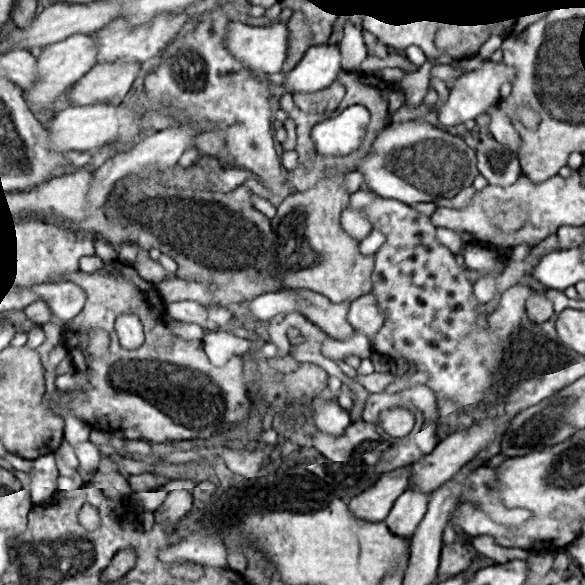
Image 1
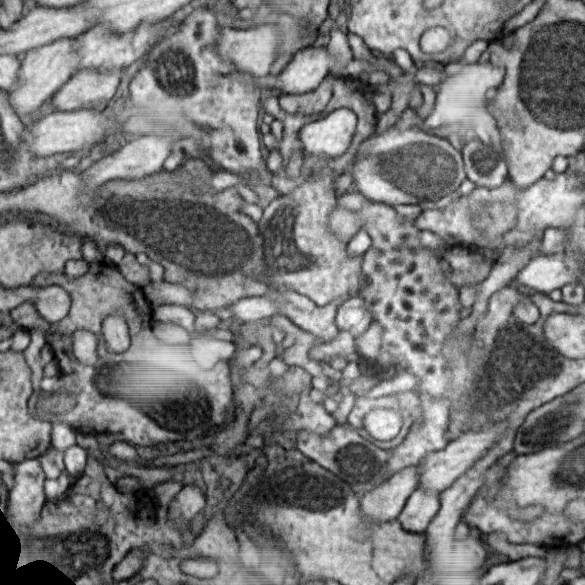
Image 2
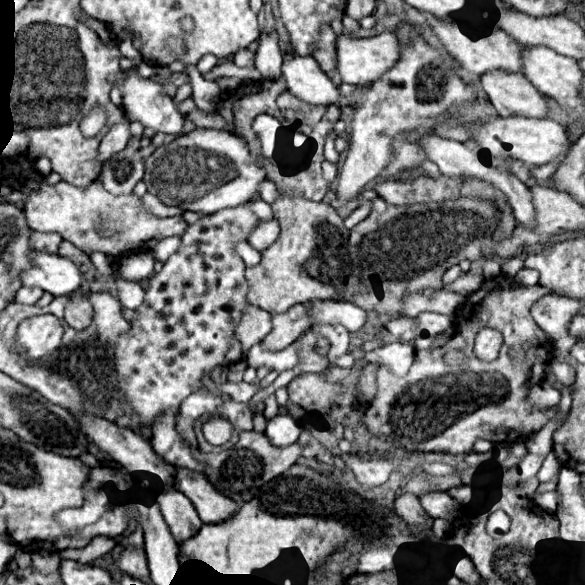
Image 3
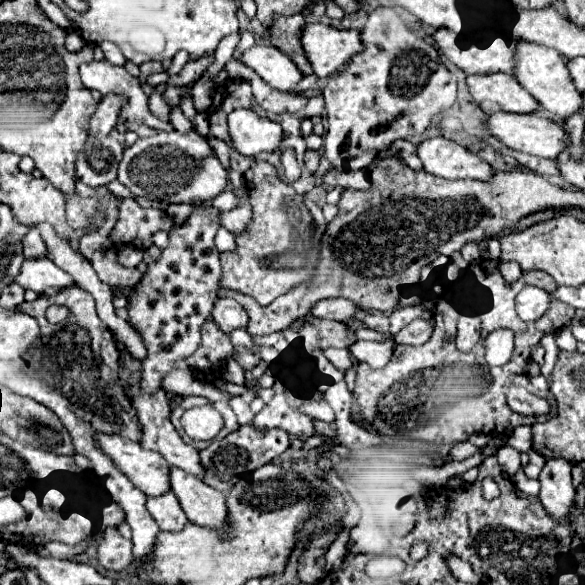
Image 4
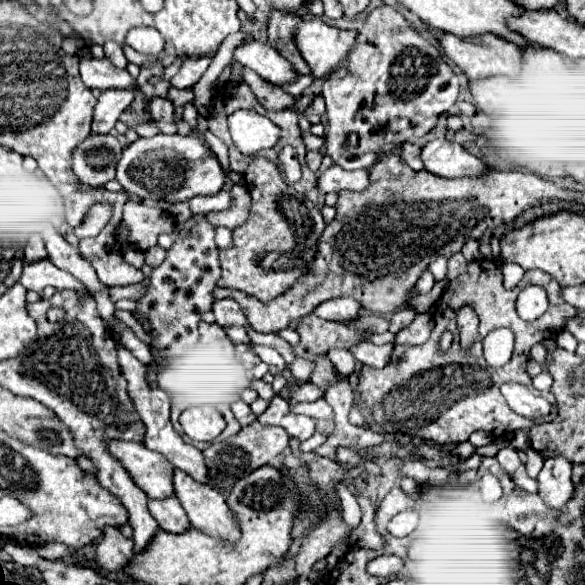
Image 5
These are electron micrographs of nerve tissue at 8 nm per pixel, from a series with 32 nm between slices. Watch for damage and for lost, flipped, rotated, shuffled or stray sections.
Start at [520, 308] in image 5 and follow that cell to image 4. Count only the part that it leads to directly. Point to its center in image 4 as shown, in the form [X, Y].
[532, 303]

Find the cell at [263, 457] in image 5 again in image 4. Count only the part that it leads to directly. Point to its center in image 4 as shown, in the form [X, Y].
[226, 462]

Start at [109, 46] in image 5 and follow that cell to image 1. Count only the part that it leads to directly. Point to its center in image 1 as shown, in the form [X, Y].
[491, 46]

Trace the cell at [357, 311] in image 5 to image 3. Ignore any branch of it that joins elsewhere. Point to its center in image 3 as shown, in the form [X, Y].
[322, 313]

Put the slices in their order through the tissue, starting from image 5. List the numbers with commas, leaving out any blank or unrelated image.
5, 4, 2, 1, 3

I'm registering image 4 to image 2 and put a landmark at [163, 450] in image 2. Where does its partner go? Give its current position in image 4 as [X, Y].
[421, 450]

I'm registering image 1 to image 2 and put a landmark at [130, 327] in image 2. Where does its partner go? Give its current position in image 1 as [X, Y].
[144, 324]

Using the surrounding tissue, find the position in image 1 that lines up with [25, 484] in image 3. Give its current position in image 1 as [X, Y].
[562, 484]

